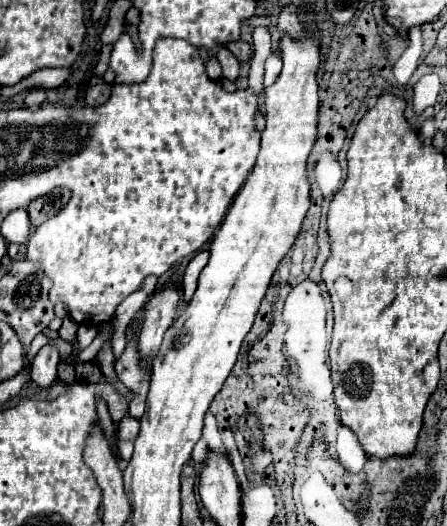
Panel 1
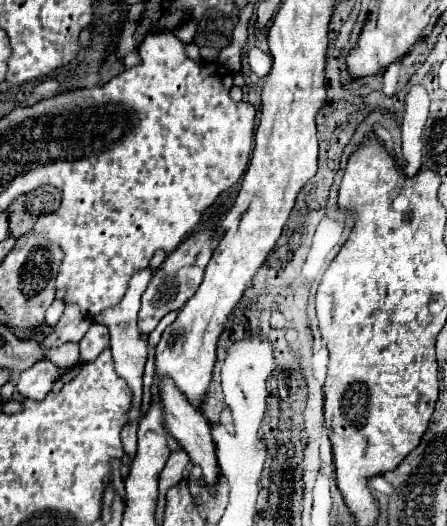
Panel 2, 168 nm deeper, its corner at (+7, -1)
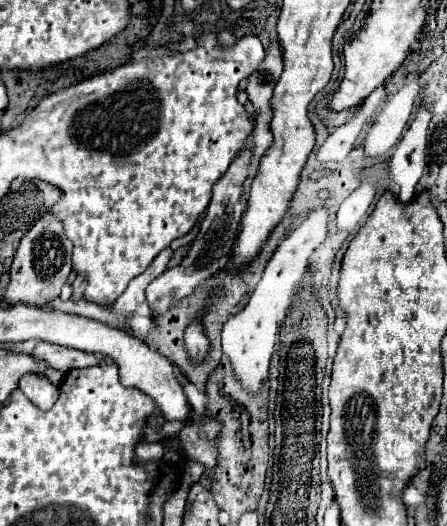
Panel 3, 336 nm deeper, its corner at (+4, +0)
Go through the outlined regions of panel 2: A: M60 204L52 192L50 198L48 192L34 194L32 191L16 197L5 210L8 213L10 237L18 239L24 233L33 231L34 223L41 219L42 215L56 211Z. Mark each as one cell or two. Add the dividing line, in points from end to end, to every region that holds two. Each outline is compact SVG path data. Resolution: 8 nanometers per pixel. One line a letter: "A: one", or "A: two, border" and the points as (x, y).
A: one

